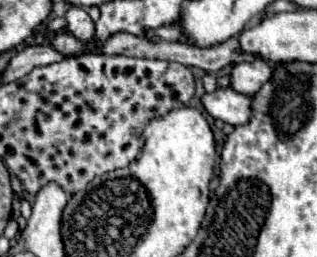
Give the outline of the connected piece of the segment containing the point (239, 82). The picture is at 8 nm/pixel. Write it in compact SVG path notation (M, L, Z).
M254 59L250 63L234 63L230 73L230 87L242 95L254 95L266 79L270 79L270 65L262 59Z

